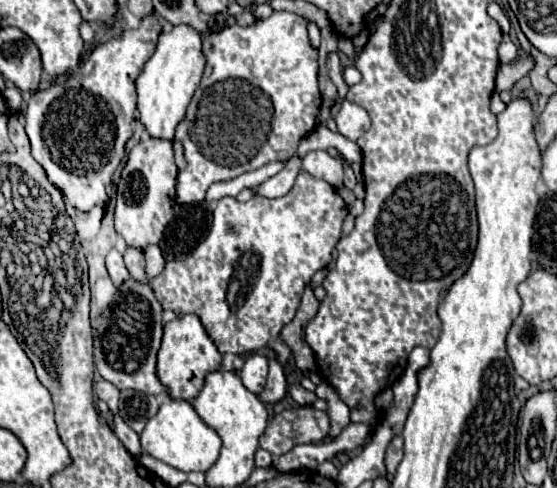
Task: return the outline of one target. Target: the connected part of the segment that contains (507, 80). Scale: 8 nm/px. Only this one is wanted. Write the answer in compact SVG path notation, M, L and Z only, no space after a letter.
M531 55L521 57L515 63L509 65L499 65L499 73L497 73L497 91L505 91L511 89L521 77L525 77L531 69L535 67L535 61Z

